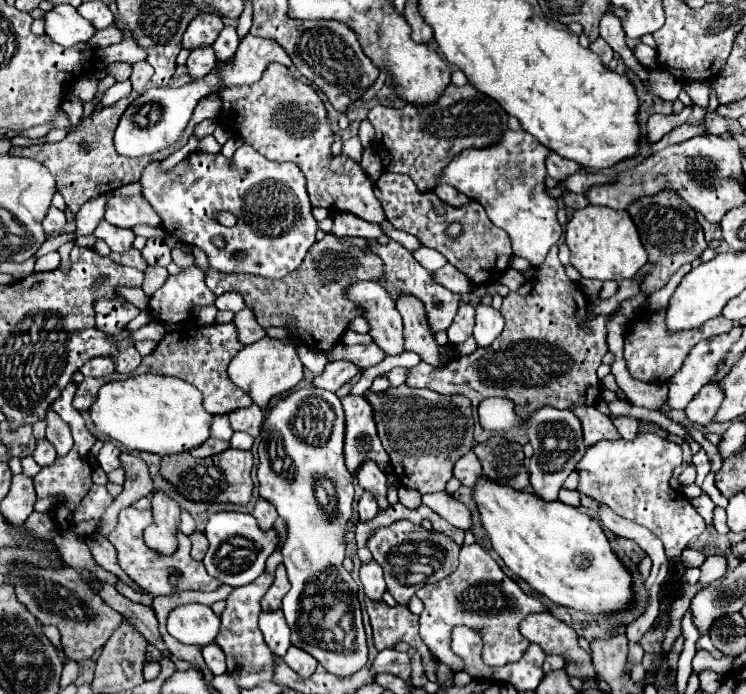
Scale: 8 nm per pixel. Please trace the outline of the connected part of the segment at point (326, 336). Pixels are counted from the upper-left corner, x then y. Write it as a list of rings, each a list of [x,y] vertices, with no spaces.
[[[326,234],[322,240],[312,244],[300,266],[280,280],[252,274],[222,274],[210,268],[206,272],[206,284],[216,296],[224,292],[240,292],[246,306],[254,310],[262,328],[288,326],[310,350],[324,352],[340,342],[348,324],[356,316],[364,314],[364,310],[348,298],[346,288],[362,280],[380,282],[382,274],[384,264],[372,254],[372,250],[368,250],[368,240],[336,238],[336,234]]]

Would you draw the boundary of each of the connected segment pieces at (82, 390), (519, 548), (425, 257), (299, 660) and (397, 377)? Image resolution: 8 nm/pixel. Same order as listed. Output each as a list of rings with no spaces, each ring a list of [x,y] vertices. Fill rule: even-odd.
[[[112,372],[108,376],[102,376],[102,378],[84,378],[78,388],[76,388],[76,394],[74,394],[74,400],[72,400],[72,406],[76,410],[88,410],[98,394],[98,388],[110,380],[122,380],[124,374],[120,372]]]
[[[480,476],[472,488],[492,548],[504,564],[552,602],[588,614],[612,614],[630,604],[630,574],[616,558],[602,526],[576,506],[560,500],[544,502],[536,494],[500,486]]]
[[[426,246],[414,250],[412,254],[414,254],[414,258],[416,258],[424,268],[428,268],[428,270],[432,270],[432,272],[436,272],[440,266],[448,264],[448,260],[446,260],[440,252],[436,252],[436,250],[432,250],[432,248],[426,248]]]
[[[290,646],[290,648],[288,648],[288,652],[286,652],[286,656],[284,656],[284,662],[286,662],[292,670],[296,670],[302,678],[312,676],[314,670],[316,670],[316,666],[318,666],[318,662],[316,662],[308,652],[304,652],[302,648],[296,648],[296,646]]]
[[[392,368],[392,370],[390,370],[390,372],[386,372],[384,376],[388,378],[388,382],[390,382],[392,386],[400,386],[400,384],[404,384],[406,374],[408,374],[408,370],[406,370],[406,368]]]

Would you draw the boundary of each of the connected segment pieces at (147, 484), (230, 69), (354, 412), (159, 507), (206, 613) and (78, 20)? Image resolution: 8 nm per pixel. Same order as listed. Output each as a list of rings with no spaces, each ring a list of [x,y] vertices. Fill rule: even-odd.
[[[124,452],[120,454],[120,460],[122,460],[122,468],[126,470],[126,480],[124,480],[124,490],[122,494],[108,506],[106,514],[104,514],[104,528],[102,528],[102,536],[106,536],[112,528],[114,528],[114,520],[110,518],[116,518],[118,512],[126,506],[132,506],[138,498],[142,496],[148,496],[154,488],[154,482],[150,478],[150,470],[146,466],[144,460],[140,460],[138,456],[130,454],[130,452]]]
[[[246,34],[246,38],[240,40],[238,50],[216,68],[220,74],[220,88],[258,82],[266,64],[270,62],[280,62],[292,68],[292,60],[284,48],[278,46],[278,42]]]
[[[348,394],[342,398],[342,406],[346,414],[344,456],[348,470],[354,472],[364,460],[376,460],[378,466],[384,468],[388,464],[388,454],[380,444],[372,406],[368,406],[366,396]]]
[[[162,490],[152,496],[152,512],[154,526],[148,526],[144,532],[144,542],[158,550],[160,554],[172,554],[176,550],[176,530],[180,524],[180,508],[178,504],[164,494]]]
[[[182,604],[174,608],[166,622],[168,634],[182,644],[206,646],[216,640],[220,630],[220,618],[210,606]]]
[[[58,4],[52,10],[44,12],[44,24],[46,34],[60,46],[88,42],[88,38],[96,32],[94,26],[86,18],[82,18],[70,4]]]

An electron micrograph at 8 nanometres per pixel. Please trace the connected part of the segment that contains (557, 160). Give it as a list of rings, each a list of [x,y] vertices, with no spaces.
[[[548,152],[546,170],[548,170],[548,174],[550,174],[554,180],[564,180],[566,176],[578,172],[580,166],[574,164],[572,160],[568,160],[568,158],[560,158],[560,156],[556,156],[554,152]]]

